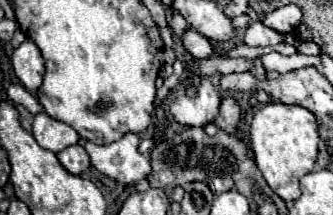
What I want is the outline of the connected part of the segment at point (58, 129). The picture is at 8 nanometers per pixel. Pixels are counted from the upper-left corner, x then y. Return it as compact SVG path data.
M38 113L34 117L32 135L34 135L34 139L38 141L40 147L44 147L52 153L60 153L62 149L66 149L70 145L76 145L78 139L80 139L78 133L70 125L66 125L62 121L56 121L46 113Z

